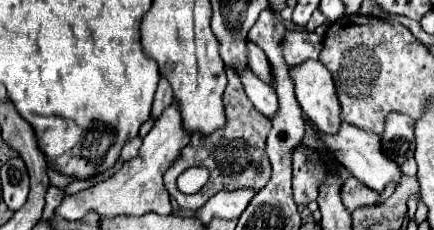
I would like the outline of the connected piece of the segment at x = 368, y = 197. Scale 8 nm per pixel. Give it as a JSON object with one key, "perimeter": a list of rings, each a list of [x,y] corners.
{"perimeter":[[[349,176],[343,184],[343,190],[341,190],[341,198],[343,198],[343,204],[347,206],[349,212],[353,212],[355,208],[359,206],[367,206],[367,204],[377,204],[379,202],[379,192],[367,188],[363,182],[355,180],[353,176]]]}

